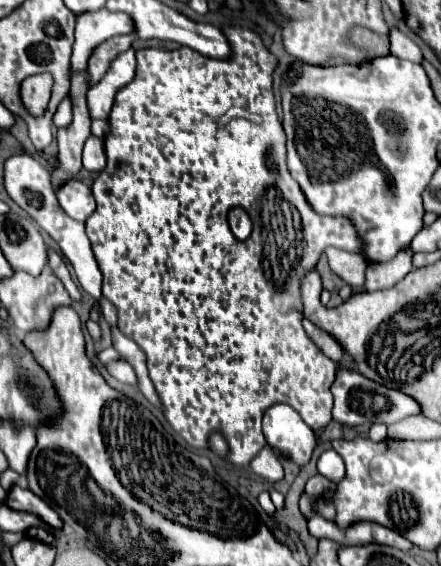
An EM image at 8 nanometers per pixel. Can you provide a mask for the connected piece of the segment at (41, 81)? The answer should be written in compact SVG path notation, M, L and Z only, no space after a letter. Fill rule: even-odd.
M32 75L22 83L20 97L24 107L32 115L42 115L49 103L52 90L52 77L50 75Z

